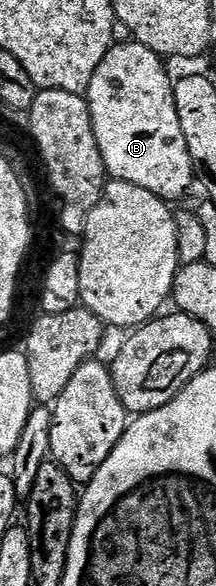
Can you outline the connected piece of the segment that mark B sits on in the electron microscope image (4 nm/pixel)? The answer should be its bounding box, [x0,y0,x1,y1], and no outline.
[85,41,197,201]

